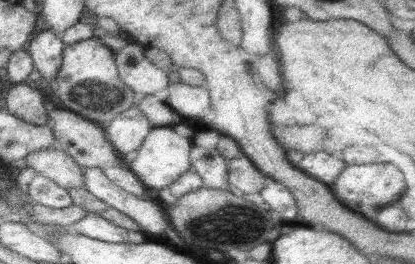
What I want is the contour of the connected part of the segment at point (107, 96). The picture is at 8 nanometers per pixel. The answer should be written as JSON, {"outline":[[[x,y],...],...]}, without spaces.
{"outline":[[[74,24],[62,32],[64,56],[62,66],[58,68],[56,76],[48,80],[48,88],[54,94],[54,102],[58,100],[64,110],[80,114],[88,122],[106,126],[118,114],[132,108],[134,90],[130,90],[118,76],[114,64],[114,52],[100,44],[100,38],[94,38],[94,30],[88,24]]]}

